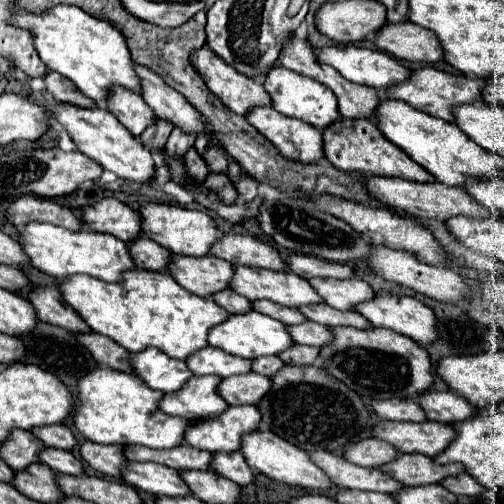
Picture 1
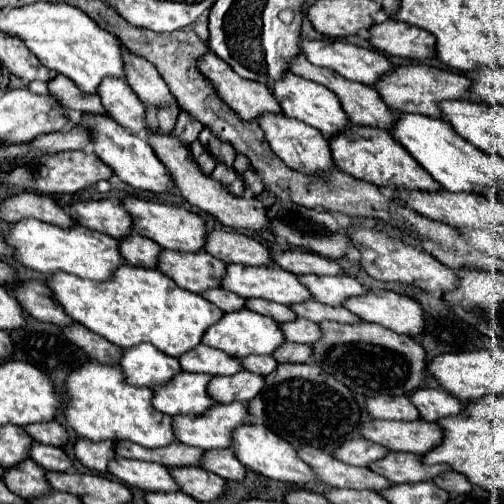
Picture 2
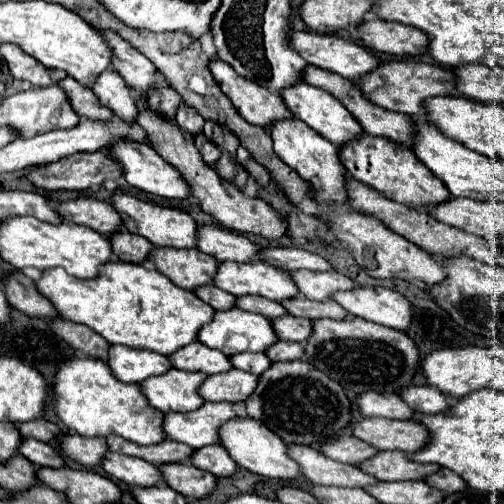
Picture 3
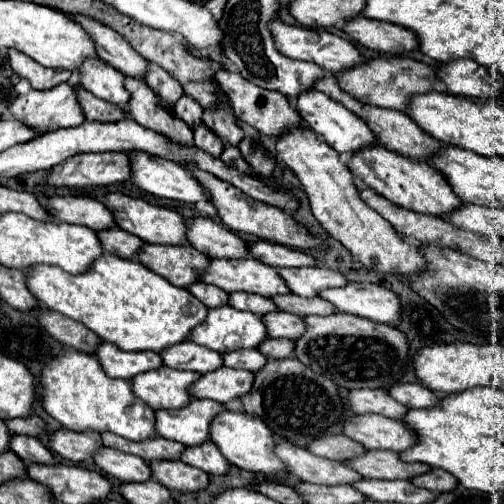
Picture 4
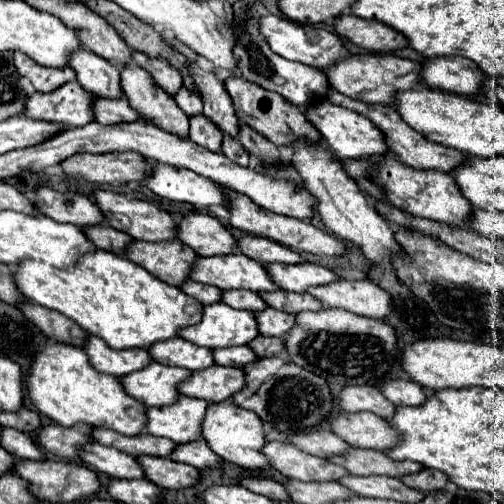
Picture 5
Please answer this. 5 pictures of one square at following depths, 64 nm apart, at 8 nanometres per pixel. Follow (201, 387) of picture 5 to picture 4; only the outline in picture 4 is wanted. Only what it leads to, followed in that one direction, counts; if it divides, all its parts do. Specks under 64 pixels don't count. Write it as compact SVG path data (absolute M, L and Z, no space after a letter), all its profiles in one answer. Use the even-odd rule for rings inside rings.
M218 368L216 372L204 374L196 384L192 384L194 398L210 398L216 402L230 402L238 396L244 396L252 388L254 374L248 370L234 368Z

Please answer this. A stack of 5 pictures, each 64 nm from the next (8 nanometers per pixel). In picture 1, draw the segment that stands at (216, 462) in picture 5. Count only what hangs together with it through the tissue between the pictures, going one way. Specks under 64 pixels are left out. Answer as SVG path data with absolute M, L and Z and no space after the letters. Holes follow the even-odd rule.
M218 452L218 454L214 454L212 468L218 474L222 474L224 478L228 478L228 480L240 484L240 486L248 486L256 478L256 472L248 466L242 452L228 452L228 454Z

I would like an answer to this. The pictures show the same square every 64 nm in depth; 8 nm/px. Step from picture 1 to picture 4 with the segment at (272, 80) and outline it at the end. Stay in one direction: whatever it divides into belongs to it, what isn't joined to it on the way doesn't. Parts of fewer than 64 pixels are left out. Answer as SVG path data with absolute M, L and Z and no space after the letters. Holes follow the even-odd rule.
M312 90L312 92L302 92L296 98L296 112L300 114L300 118L316 132L322 136L324 142L328 142L336 152L356 152L360 148L366 148L370 144L376 142L374 134L368 130L366 122L360 120L356 114L352 114L348 108L340 106L336 100L330 100L330 96L324 96L324 92Z

